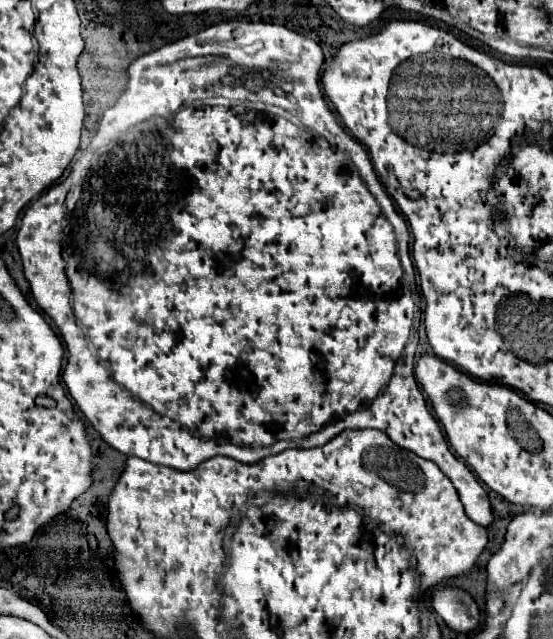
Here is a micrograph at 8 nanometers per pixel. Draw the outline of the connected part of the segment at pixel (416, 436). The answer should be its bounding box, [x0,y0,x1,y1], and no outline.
[16,20,494,526]

